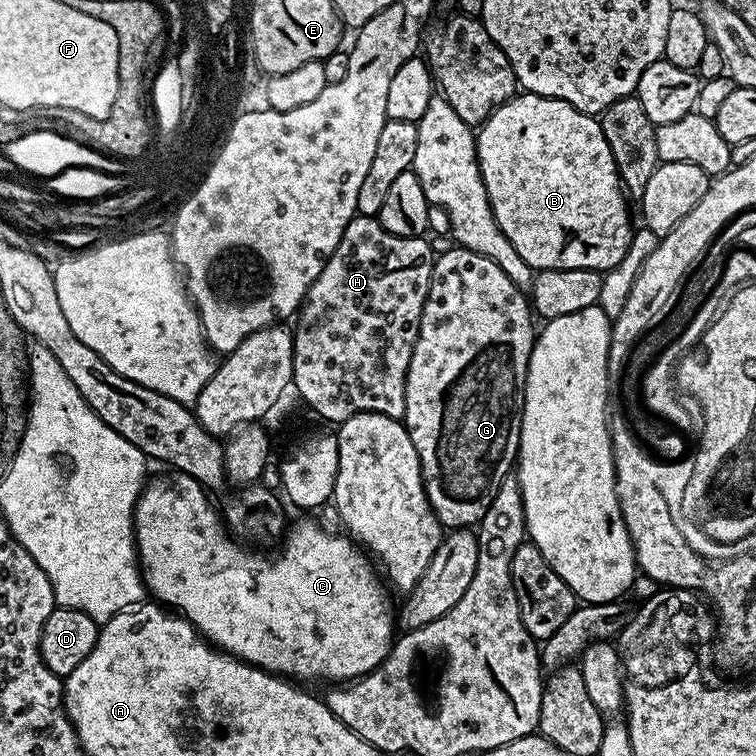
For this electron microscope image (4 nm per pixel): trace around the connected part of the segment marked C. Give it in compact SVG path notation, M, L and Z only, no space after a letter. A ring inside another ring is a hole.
M172 470L167 474L169 476L160 476L157 480L152 478L145 483L144 490L140 493L136 503L137 512L134 514L134 522L136 523L136 555L140 570L144 573L144 586L151 595L153 592L157 596L153 597L161 605L171 606L173 609L179 610L184 619L191 622L200 635L209 644L219 648L220 651L237 656L238 659L244 660L247 664L252 664L256 668L264 668L267 672L275 672L276 675L285 678L295 678L300 682L306 682L304 680L351 682L365 676L367 672L374 671L378 665L384 662L388 657L388 651L392 649L394 643L394 635L392 636L392 630L394 631L394 606L392 608L391 602L388 601L389 589L386 587L377 565L370 559L369 553L361 548L355 540L344 534L331 536L322 525L315 524L312 520L300 520L293 528L291 525L287 529L286 535L283 537L283 540L285 539L284 549L277 556L263 556L260 553L263 551L249 550L241 541L230 535L221 513L217 509L216 512L212 509L212 504L208 501L210 496L204 485L198 483L193 476L188 476L184 472ZM156 508L164 508L164 516L160 516L160 512Z

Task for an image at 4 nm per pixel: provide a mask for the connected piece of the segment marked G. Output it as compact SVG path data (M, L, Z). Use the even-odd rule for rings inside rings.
M451 246L444 253L435 257L432 266L432 281L426 302L422 306L418 338L414 342L414 354L410 354L410 366L406 374L406 410L402 421L404 428L410 434L410 442L414 442L414 450L418 450L418 462L422 466L424 489L428 495L434 514L440 519L445 529L471 529L479 525L486 514L490 502L494 502L494 494L498 494L498 486L513 471L516 453L520 451L520 415L524 409L524 387L528 363L532 353L532 344L538 335L537 329L532 329L533 309L530 300L522 290L506 276L506 271L492 261L490 257L475 253L459 246Z

